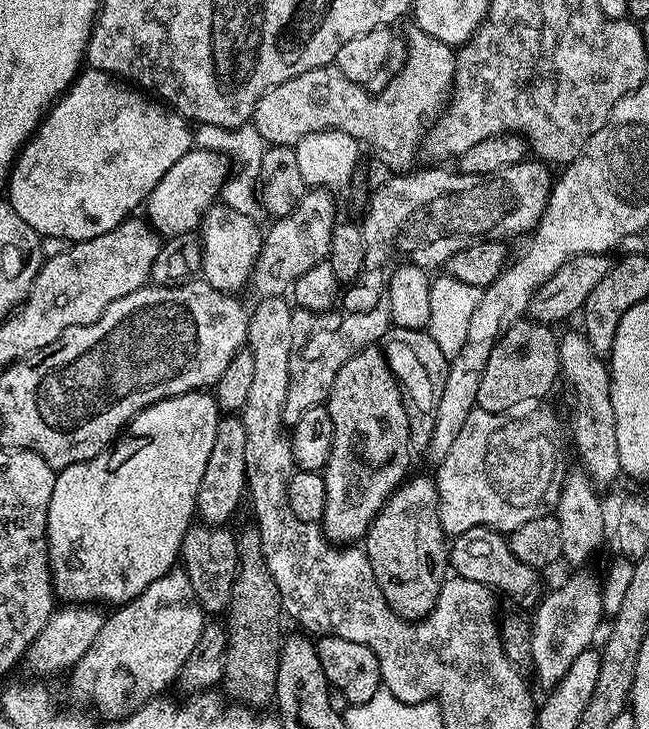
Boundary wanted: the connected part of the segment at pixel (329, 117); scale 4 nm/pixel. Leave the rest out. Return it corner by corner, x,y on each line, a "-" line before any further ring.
415,26
409,28
409,40
406,40
408,59
405,60
402,70
398,70
391,77
386,90
377,96
368,93
363,84
350,82
350,78
346,78
346,74
342,74
342,70
338,70
335,63
328,64
325,68
315,68
306,74
298,74
262,94
262,98
258,98
255,108
252,109
250,123
258,130
265,145
295,146
306,134
329,130
345,132
365,145
373,144
377,154
392,167
393,173
400,174
411,169
412,159
415,158
416,152
418,156
418,149
426,135
426,125
435,121
436,117
445,111
450,99
456,58
453,45
438,42
438,38
430,38
430,34

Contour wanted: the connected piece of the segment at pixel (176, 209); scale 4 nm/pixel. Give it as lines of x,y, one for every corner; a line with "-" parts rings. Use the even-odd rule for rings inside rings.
191,147
154,186
146,201
148,208
147,223
153,232
167,238
183,232
196,232
205,212
217,203
223,193
224,182
230,175
230,164
221,153
212,152
208,148

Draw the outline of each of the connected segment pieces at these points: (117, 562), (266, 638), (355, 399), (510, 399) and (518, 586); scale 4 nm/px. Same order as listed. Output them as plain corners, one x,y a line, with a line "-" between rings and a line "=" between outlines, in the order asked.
211,391
183,392
180,396
167,396
146,410
142,410
131,420
122,435
113,443
107,452
98,454
81,464
71,464
59,469
54,482
54,494
50,494
50,510
48,511
48,561
52,567
52,586
61,601
74,604
96,604
105,600
112,606
119,606
133,600
150,582
162,578
162,574
173,571
180,560
180,547
184,536
194,523
197,515
196,499
198,486
202,486
202,474
206,470
206,462
210,459
210,449
214,447
214,434
218,430
218,422
222,413
216,404
215,395
=
249,526
238,532
236,549
238,566
232,603
226,612
228,653
222,688
229,697
239,698
247,707
260,710
268,704
271,705
276,694
276,675
282,643
282,605
278,594
278,582
274,582
274,574
270,574
270,566
266,566
259,528
=
379,347
364,348
338,370
326,407
330,422
334,422
334,442
322,473
326,486
322,531
329,540
348,546
363,541
380,507
410,472
410,429
404,397
=
531,318
517,320
520,320
517,324
509,323
500,333
494,350
490,350
490,362
486,362
486,370
482,370
482,382
478,386
476,403
487,412
519,409
529,402
539,401
536,399
546,395
555,386
556,380
558,384
560,349
557,333
552,333
555,331
549,325
538,324
=
471,528
451,537
448,562
455,575
470,582
482,582
501,597
524,600
536,588
537,569
526,566
526,562
518,562
518,558
514,558
514,550
510,550
507,539
495,528

